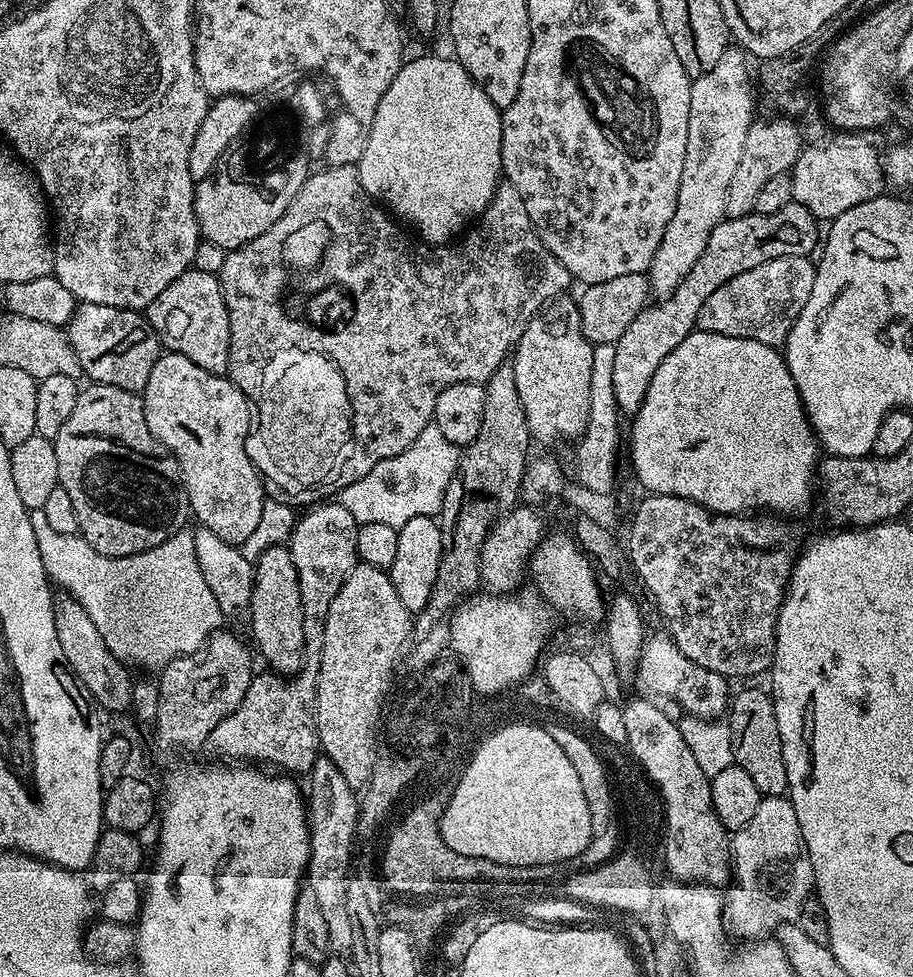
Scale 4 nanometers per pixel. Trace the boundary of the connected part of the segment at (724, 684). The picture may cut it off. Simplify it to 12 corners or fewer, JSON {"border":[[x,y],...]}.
{"border":[[663,631],[647,637],[638,677],[689,716],[727,713],[729,681]]}

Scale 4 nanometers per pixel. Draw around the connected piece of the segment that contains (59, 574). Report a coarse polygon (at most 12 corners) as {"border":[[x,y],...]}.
{"border":[[31,509],[49,581],[133,669],[221,627],[191,531],[98,554]]}

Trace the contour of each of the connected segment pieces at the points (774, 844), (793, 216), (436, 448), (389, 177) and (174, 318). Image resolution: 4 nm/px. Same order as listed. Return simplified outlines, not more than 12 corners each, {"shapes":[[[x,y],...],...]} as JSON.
{"shapes":[[[787,795],[766,796],[731,833],[736,896],[745,941],[799,921],[814,892]],[[793,202],[721,220],[672,293],[615,344],[619,415],[697,331],[718,286],[774,258],[811,257],[817,219]],[[435,422],[338,493],[357,525],[439,517],[461,445]],[[444,56],[401,63],[359,162],[427,245],[502,183],[501,109]],[[191,267],[146,309],[167,351],[230,362],[220,277]]]}

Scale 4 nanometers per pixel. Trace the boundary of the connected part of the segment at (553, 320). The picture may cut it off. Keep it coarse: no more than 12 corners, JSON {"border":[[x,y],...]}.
{"border":[[577,301],[537,314],[510,356],[535,443],[588,429],[594,345]]}

